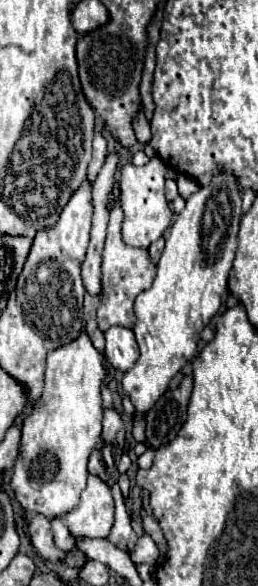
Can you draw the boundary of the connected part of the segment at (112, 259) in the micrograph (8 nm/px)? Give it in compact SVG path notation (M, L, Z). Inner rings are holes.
M116 205L110 211L110 223L108 223L108 237L106 237L106 245L104 245L104 255L102 255L102 303L98 307L98 327L100 331L106 331L112 325L120 325L120 327L128 327L132 329L136 323L136 315L134 315L134 299L138 293L142 293L144 289L148 289L156 277L156 265L150 261L150 255L146 249L138 249L138 247L128 247L122 241L120 235L120 225L122 225L122 209L120 205Z

